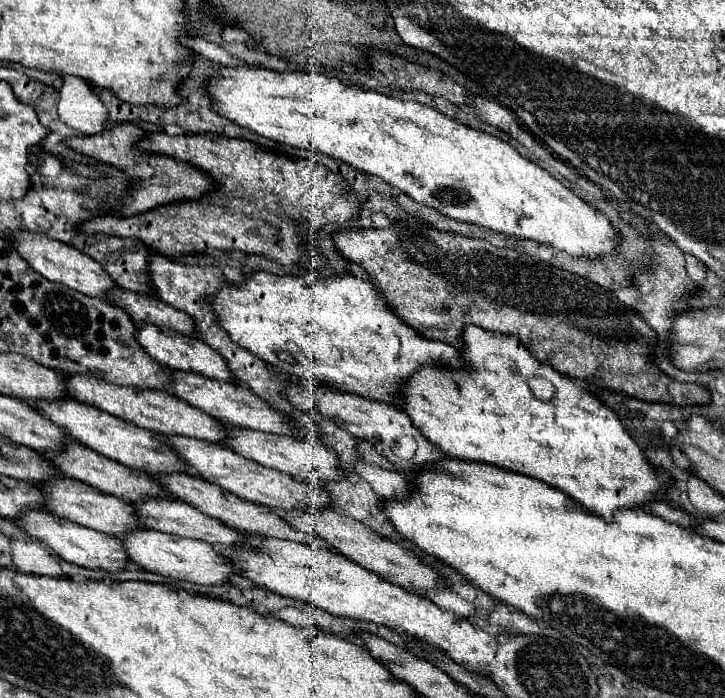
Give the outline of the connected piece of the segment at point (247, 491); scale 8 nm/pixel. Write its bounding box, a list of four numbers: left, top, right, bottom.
[164,435,332,511]

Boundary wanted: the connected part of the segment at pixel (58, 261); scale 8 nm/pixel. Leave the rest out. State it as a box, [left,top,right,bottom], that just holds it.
[10,233,116,301]

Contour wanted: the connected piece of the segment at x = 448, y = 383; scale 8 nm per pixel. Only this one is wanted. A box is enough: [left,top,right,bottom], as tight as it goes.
[396,325,674,521]

